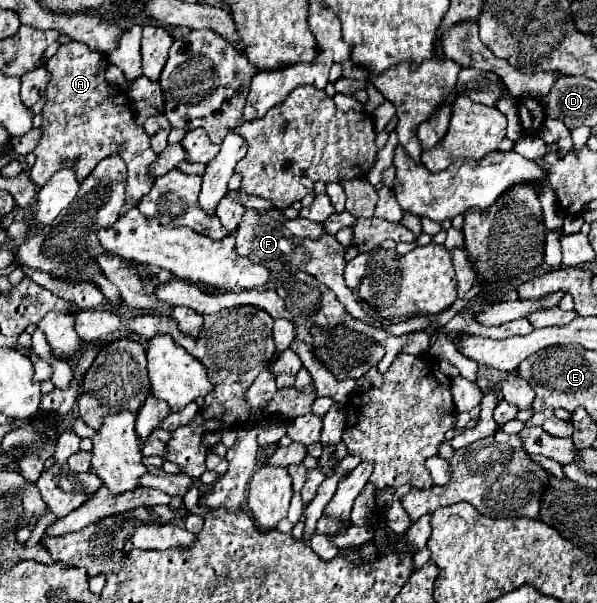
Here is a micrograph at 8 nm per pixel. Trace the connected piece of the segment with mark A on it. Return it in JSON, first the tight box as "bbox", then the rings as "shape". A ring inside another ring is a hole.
{"bbox":[30,41,158,201],"shape":[[[70,41],[60,45],[56,55],[46,63],[50,71],[50,83],[44,91],[48,101],[42,109],[42,139],[34,149],[36,163],[30,169],[30,179],[36,187],[44,187],[50,177],[60,169],[72,169],[78,181],[84,181],[98,161],[120,155],[126,163],[126,201],[140,201],[148,193],[154,179],[150,167],[158,155],[150,147],[150,139],[144,129],[136,123],[132,101],[122,89],[106,83],[106,55],[90,51],[84,43]]]}

